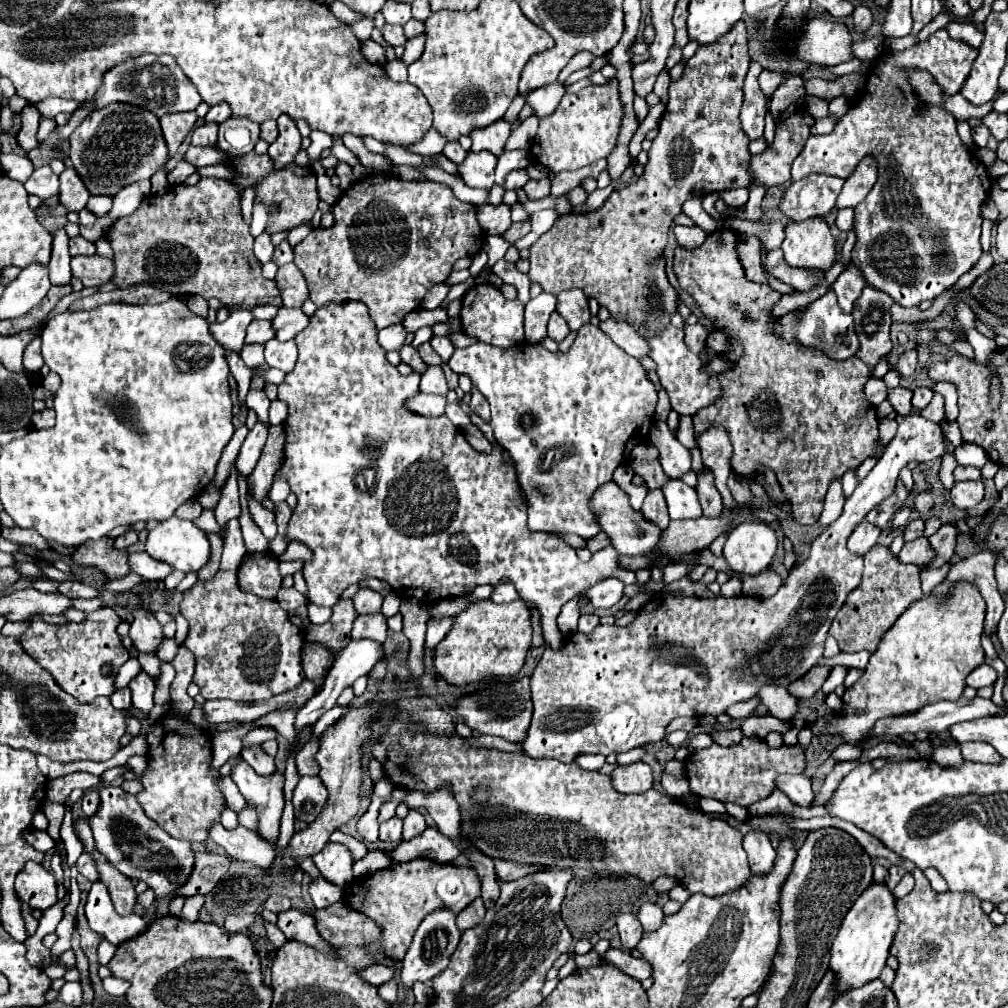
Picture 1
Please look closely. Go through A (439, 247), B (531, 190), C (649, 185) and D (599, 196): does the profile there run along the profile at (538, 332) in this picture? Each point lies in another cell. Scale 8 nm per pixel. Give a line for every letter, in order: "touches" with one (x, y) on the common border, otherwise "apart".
A: apart
B: apart
C: touches (550, 292)
D: apart

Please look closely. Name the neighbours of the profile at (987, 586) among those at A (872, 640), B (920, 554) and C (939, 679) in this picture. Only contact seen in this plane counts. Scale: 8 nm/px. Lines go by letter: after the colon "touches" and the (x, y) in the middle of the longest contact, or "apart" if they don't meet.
A: apart
B: apart
C: touches (979, 592)

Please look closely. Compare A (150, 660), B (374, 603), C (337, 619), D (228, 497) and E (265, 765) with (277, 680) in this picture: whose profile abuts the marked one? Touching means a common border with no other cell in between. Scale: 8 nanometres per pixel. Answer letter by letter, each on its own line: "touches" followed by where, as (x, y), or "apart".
A: apart
B: apart
C: touches (303, 634)
D: touches (227, 523)
E: apart

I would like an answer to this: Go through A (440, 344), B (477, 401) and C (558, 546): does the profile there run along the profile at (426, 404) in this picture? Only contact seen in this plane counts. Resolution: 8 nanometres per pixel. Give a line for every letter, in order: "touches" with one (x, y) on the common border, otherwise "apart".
A: apart
B: apart
C: touches (419, 413)

